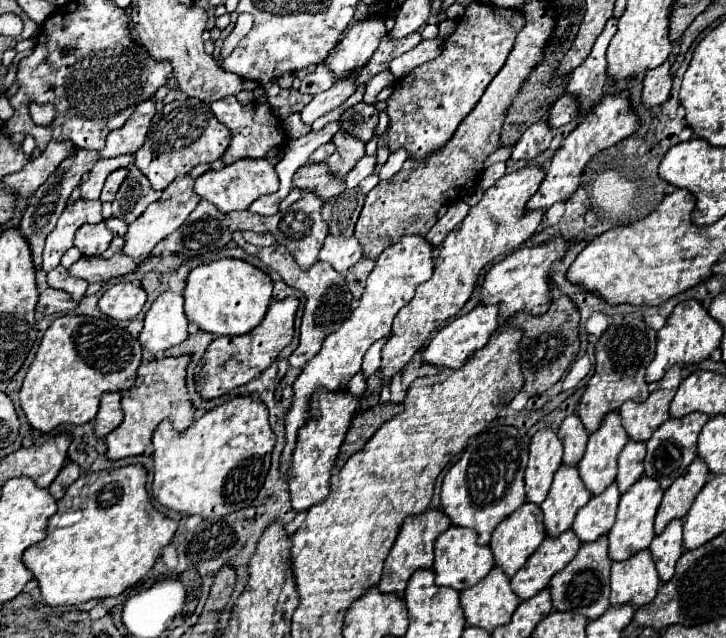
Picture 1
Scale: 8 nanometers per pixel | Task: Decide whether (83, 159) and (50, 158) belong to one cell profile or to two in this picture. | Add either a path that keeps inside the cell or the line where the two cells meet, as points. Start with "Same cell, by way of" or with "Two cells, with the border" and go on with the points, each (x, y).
Two cells, with the border (29, 198), (48, 180), (51, 173), (57, 172), (58, 166), (63, 161), (66, 161), (66, 158), (76, 153), (77, 149)

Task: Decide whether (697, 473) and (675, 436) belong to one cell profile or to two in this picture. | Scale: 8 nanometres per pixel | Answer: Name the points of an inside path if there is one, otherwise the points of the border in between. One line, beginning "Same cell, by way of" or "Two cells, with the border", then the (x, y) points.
Two cells, with the border (663, 491), (671, 488), (674, 480), (681, 478), (697, 457)

